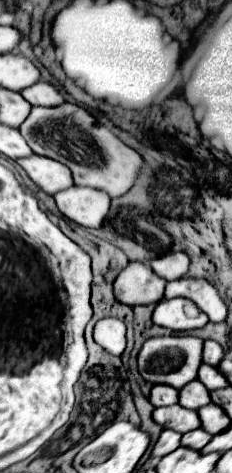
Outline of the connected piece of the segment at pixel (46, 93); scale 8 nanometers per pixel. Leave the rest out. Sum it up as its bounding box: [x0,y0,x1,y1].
[20,81,64,107]

